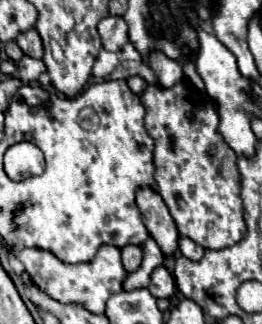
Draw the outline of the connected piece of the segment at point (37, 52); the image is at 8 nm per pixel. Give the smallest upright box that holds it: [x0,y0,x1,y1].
[16,30,44,58]

